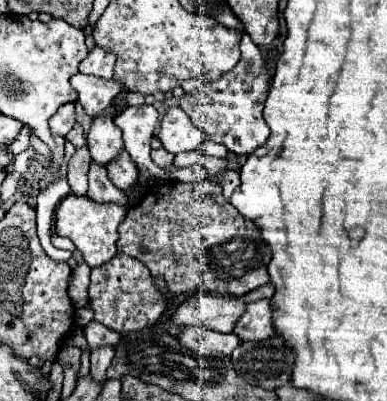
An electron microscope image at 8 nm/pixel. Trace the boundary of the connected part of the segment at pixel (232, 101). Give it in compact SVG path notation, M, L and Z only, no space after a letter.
M243 34L239 48L241 48L239 66L235 66L229 74L223 74L215 82L215 86L203 84L195 92L185 94L181 98L181 108L193 120L193 124L207 134L207 138L223 144L227 150L235 154L249 154L257 146L265 144L265 140L271 134L263 118L263 106L267 98L267 88L269 88L269 82L267 82L269 74L257 44L251 40L249 34Z

